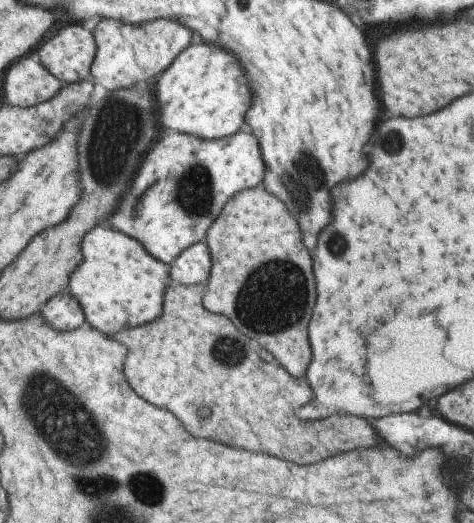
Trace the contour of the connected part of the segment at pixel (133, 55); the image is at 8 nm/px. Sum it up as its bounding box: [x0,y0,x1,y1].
[90,20,194,92]

